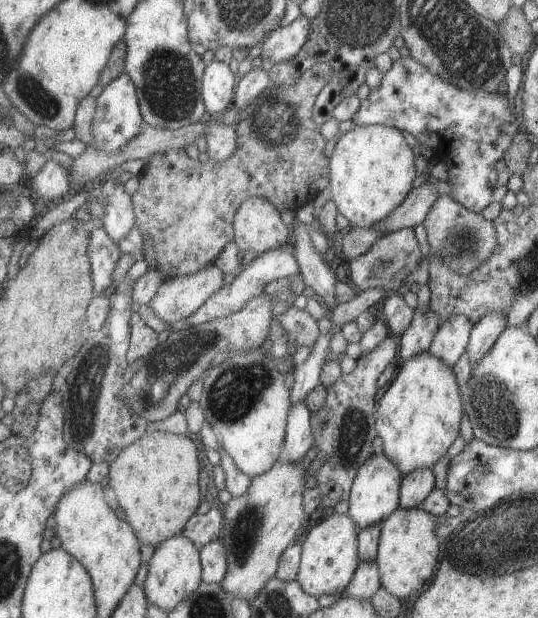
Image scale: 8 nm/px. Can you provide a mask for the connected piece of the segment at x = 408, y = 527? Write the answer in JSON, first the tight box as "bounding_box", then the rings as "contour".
{"bounding_box":[375,506,441,599],"contour":[[[399,506],[380,524],[378,555],[375,558],[380,581],[398,599],[421,590],[425,582],[429,582],[435,574],[441,550],[436,533],[436,518],[422,506],[410,509]]]}

